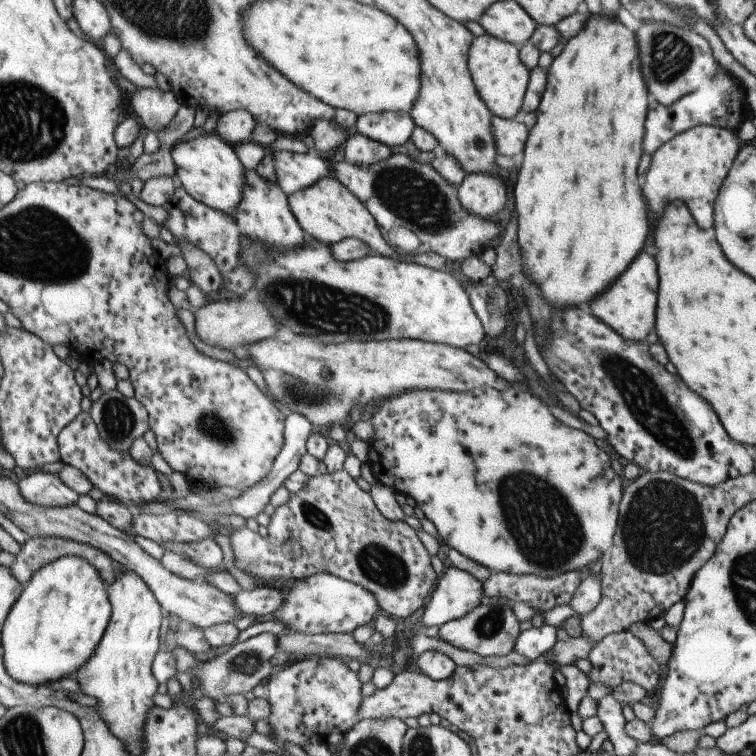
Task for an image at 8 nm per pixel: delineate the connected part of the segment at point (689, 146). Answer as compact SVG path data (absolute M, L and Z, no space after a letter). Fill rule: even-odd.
M709 124L694 126L659 146L651 154L645 182L641 186L645 204L651 214L659 218L667 204L683 202L691 212L691 218L697 228L711 228L713 200L741 147L742 143L735 132Z

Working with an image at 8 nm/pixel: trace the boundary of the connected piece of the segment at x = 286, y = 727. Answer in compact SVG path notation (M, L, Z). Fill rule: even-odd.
M310 656L288 662L266 680L264 696L269 702L267 724L273 742L279 747L285 742L303 748L309 742L319 742L333 752L340 750L348 730L359 718L361 682L339 657Z

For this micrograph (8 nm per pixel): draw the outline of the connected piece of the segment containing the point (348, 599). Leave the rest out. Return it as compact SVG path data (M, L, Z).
M324 572L283 583L261 582L257 576L252 577L257 587L273 586L281 590L283 604L273 612L273 616L295 633L311 636L325 633L351 635L356 628L372 624L373 616L380 609L375 596L365 588Z

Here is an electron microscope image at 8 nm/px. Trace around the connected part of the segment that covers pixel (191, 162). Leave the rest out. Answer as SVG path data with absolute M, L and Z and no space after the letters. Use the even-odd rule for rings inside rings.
M213 132L182 142L177 140L169 147L175 166L173 178L176 185L183 188L193 200L227 216L235 214L235 208L241 200L241 188L245 186L245 169L231 147Z

